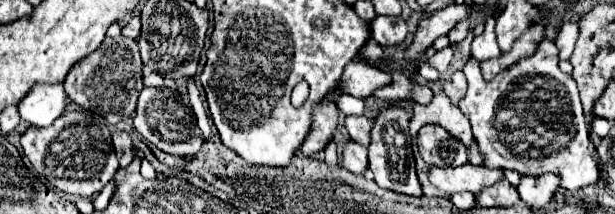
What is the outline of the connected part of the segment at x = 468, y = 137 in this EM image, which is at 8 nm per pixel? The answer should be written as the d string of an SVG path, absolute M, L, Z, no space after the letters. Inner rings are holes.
M444 93L434 95L434 99L428 105L410 103L412 107L412 121L410 121L410 135L416 137L418 129L426 123L442 125L446 131L450 131L462 145L470 147L474 141L470 121L466 115L460 113L456 105L450 103L450 99Z

